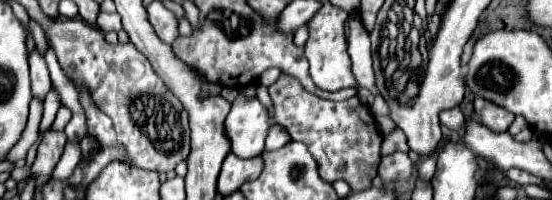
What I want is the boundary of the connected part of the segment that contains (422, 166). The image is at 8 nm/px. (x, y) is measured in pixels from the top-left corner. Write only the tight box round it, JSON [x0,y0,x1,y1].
[408,152,436,182]

